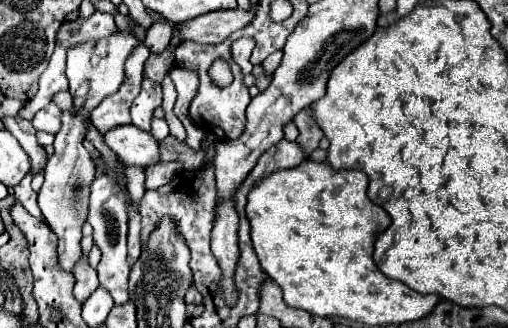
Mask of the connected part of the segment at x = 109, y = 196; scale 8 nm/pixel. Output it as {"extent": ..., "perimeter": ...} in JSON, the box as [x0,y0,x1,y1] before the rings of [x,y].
{"extent":[87,159,129,303],"perimeter":[[[103,159],[99,161],[105,175],[97,173],[95,183],[91,185],[91,203],[89,203],[89,217],[87,221],[93,227],[93,239],[95,245],[101,249],[101,261],[97,265],[97,275],[99,275],[99,283],[103,287],[107,287],[107,291],[111,293],[113,301],[125,303],[129,301],[129,293],[127,293],[127,281],[129,281],[129,261],[127,261],[127,203],[125,203],[125,189],[119,189],[113,181],[111,175],[107,175],[107,167],[103,163]]]}

